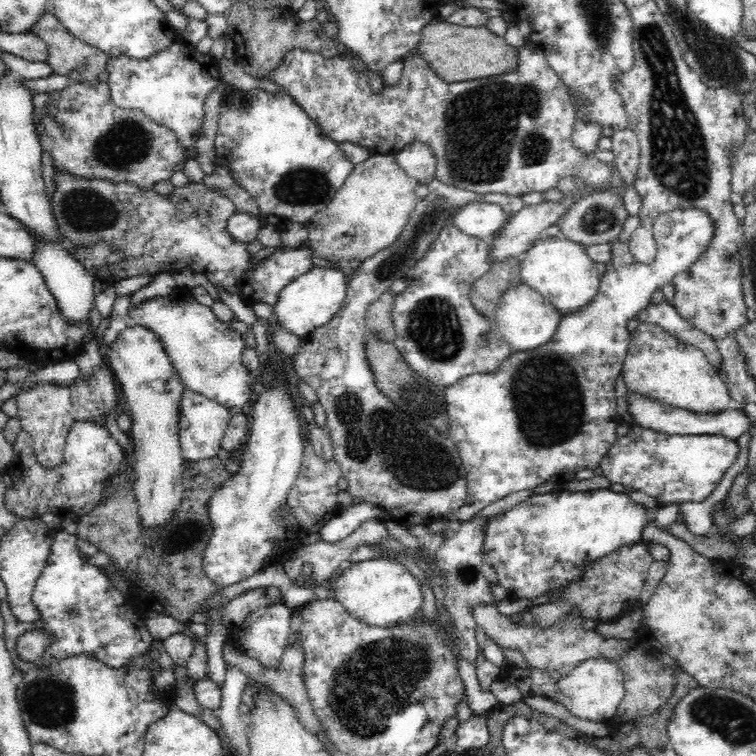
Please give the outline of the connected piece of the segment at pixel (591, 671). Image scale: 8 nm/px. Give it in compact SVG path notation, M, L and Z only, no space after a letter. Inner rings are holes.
M596 658L580 662L564 678L557 681L557 700L572 716L582 720L607 722L616 716L616 710L625 696L622 670L610 660Z

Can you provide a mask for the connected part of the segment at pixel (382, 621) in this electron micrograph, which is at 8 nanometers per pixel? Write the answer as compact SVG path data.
M375 557L351 564L346 570L337 573L329 583L331 595L342 606L368 625L389 628L406 624L418 615L424 600L420 581L398 560Z

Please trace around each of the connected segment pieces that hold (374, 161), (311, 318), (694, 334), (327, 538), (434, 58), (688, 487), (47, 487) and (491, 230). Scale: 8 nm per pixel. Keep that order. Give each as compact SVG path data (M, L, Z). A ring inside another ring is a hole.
M394 154L372 155L370 159L356 164L352 173L346 178L342 188L334 195L330 205L318 212L308 223L308 238L305 244L309 244L316 257L325 258L333 264L342 260L366 260L382 248L388 248L398 240L402 234L409 217L414 211L415 202L419 200L414 193L416 181L397 164Z
M312 267L280 291L274 304L277 324L296 336L307 337L310 332L314 332L314 328L330 322L342 308L348 283L349 278L340 269Z
M666 300L658 304L650 303L646 308L637 312L638 322L644 324L657 324L666 329L674 338L681 340L684 344L702 349L706 358L717 370L721 367L722 357L719 353L716 340L713 336L696 328L693 324L682 318L676 307L667 303Z
M363 501L357 505L343 508L336 516L333 516L320 530L320 540L322 542L340 542L346 536L350 536L362 522L370 519L380 519L384 521L391 519L391 516L379 506Z
M440 20L427 24L421 32L421 39L415 47L416 52L442 77L442 80L474 80L504 74L517 69L520 48L508 45L503 36L496 36L487 25L462 26Z
M630 425L626 435L616 438L600 460L602 476L615 488L638 490L666 506L672 502L702 502L716 487L738 456L738 443L725 436L710 434L666 434Z
M94 422L76 423L70 427L62 462L46 468L37 460L30 433L22 429L13 443L13 458L8 473L11 487L5 490L5 507L18 518L38 518L46 512L78 521L103 499L109 480L125 460L126 450L106 428Z
M476 201L464 208L458 208L448 224L454 225L468 236L476 236L490 242L510 217L498 204Z

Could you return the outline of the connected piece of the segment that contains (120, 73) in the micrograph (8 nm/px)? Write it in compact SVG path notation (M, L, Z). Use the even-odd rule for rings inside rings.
M183 40L171 44L166 50L145 59L126 55L110 57L105 64L110 94L114 104L124 109L138 109L152 119L173 130L186 149L194 149L204 124L204 100L223 82L216 59L198 62L194 45Z

